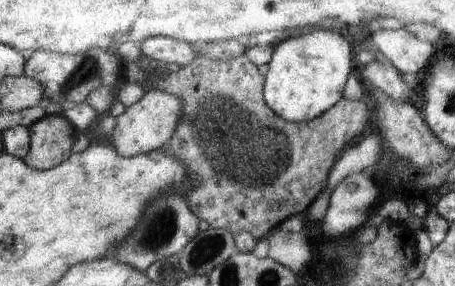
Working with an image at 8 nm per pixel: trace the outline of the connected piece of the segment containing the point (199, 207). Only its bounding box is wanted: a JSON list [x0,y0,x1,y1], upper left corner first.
[156,54,372,240]

